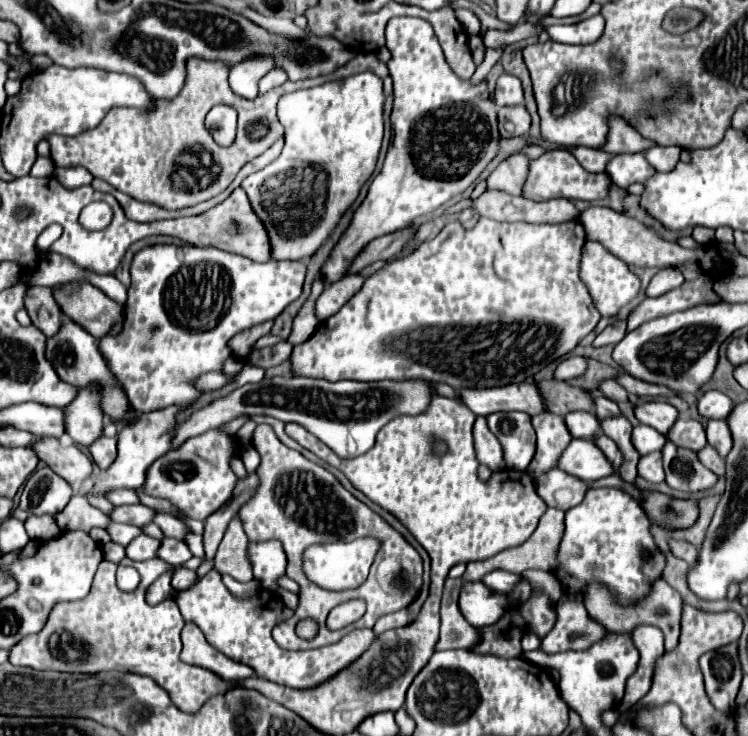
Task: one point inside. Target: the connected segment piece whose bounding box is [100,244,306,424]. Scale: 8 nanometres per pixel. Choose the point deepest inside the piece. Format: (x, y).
(184, 304)

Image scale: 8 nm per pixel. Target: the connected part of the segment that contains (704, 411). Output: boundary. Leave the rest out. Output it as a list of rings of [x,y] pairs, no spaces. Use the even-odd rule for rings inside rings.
[[[708,390],[698,400],[698,412],[704,418],[726,418],[730,410],[732,410],[732,400],[718,390]]]

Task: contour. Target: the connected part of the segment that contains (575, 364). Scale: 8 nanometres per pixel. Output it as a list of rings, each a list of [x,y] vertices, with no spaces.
[[[566,358],[554,370],[554,378],[556,380],[570,380],[570,378],[580,376],[584,370],[586,370],[586,358]]]

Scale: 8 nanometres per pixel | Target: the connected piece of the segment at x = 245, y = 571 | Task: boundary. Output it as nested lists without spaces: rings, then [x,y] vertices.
[[[232,518],[232,522],[226,528],[226,534],[218,546],[218,554],[214,556],[214,568],[220,574],[230,574],[234,580],[252,580],[252,566],[246,558],[248,548],[248,536],[240,524],[238,518]]]

